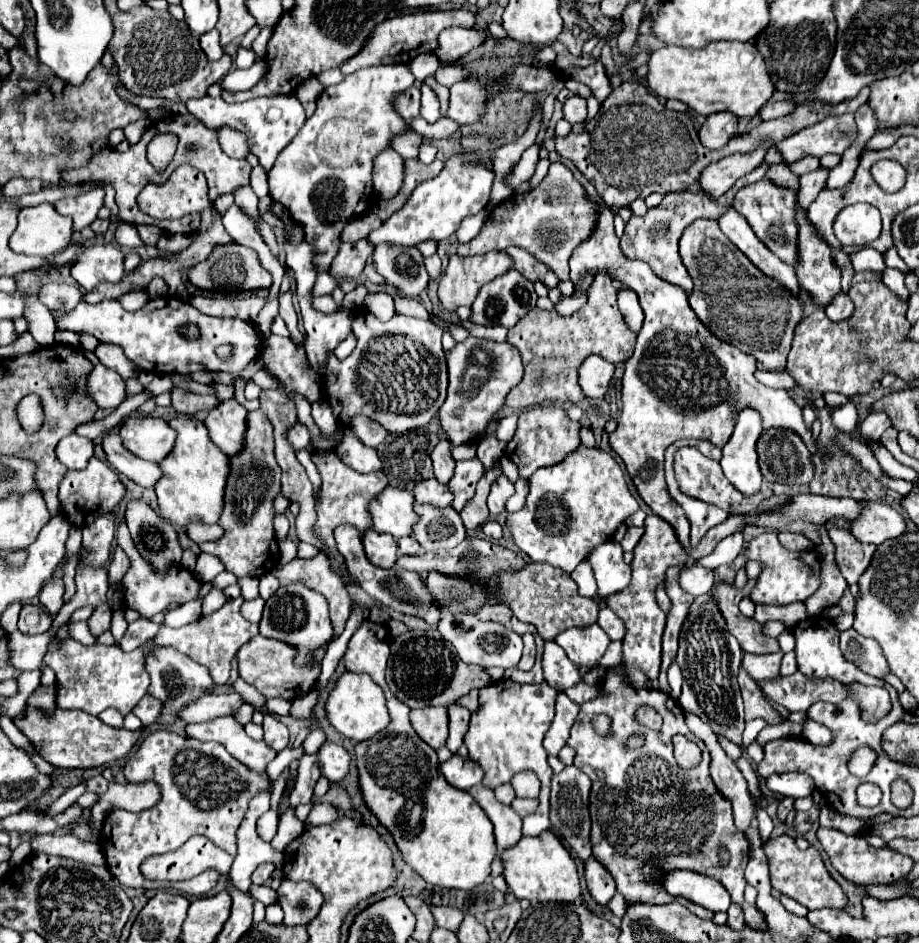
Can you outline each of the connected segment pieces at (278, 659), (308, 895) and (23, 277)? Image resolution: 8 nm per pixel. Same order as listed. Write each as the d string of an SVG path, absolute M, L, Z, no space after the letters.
M256 636L252 640L248 640L240 650L238 650L238 674L252 686L256 686L266 698L298 698L306 692L312 690L316 678L320 676L320 660L324 656L324 650L318 650L316 654L316 670L312 668L296 668L294 666L294 648L286 646L284 642L272 640L272 638L262 638Z
M282 880L280 904L284 910L286 924L308 924L318 914L322 894L310 882Z
M20 272L16 274L16 288L20 288L24 294L38 294L38 276L34 272Z

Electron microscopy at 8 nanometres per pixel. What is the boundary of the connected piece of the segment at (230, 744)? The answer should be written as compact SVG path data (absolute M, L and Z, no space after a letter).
M220 716L210 722L188 724L186 734L196 740L220 742L238 762L248 766L252 772L262 774L276 752L266 742L256 742L246 736L244 726L234 716Z

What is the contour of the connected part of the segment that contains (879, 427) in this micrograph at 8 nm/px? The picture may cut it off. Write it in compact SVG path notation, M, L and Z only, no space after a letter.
M878 412L878 414L870 414L870 416L862 422L860 430L862 430L862 434L864 434L866 438L880 440L882 432L888 430L890 426L892 426L892 424L890 424L890 418L888 418L884 412Z

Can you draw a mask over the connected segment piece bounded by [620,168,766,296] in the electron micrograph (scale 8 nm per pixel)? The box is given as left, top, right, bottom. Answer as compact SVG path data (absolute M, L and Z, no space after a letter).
M756 168L752 170L746 178L740 178L730 192L726 192L722 198L718 200L712 200L708 196L704 196L702 192L676 192L676 194L666 194L664 200L660 202L660 206L656 208L648 208L648 212L644 216L632 216L626 224L626 230L624 230L624 236L620 238L620 246L624 250L624 254L628 258L638 258L638 260L644 260L646 264L652 266L654 274L670 284L678 284L686 290L686 294L690 296L692 292L692 278L686 270L686 266L682 264L680 260L680 254L678 254L678 240L684 232L684 228L694 222L696 218L718 218L718 214L722 214L722 210L726 210L726 206L732 204L732 198L734 194L738 192L738 188L746 186L746 184L752 184L752 182L758 182L762 180L764 176L764 170L766 168Z

